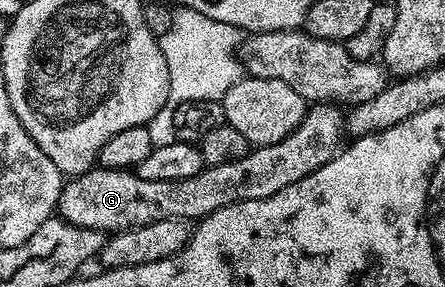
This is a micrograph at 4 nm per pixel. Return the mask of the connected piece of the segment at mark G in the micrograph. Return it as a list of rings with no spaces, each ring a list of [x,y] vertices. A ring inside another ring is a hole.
[[[314,103],[306,111],[303,122],[299,122],[297,129],[287,134],[287,138],[254,147],[235,162],[208,165],[195,174],[195,178],[147,182],[147,178],[139,178],[133,170],[94,166],[82,176],[72,177],[62,187],[57,212],[68,224],[106,234],[163,222],[167,218],[200,222],[220,208],[271,198],[279,194],[279,190],[307,178],[331,162],[342,147],[341,136],[346,135],[345,118],[346,113],[336,103]]]

